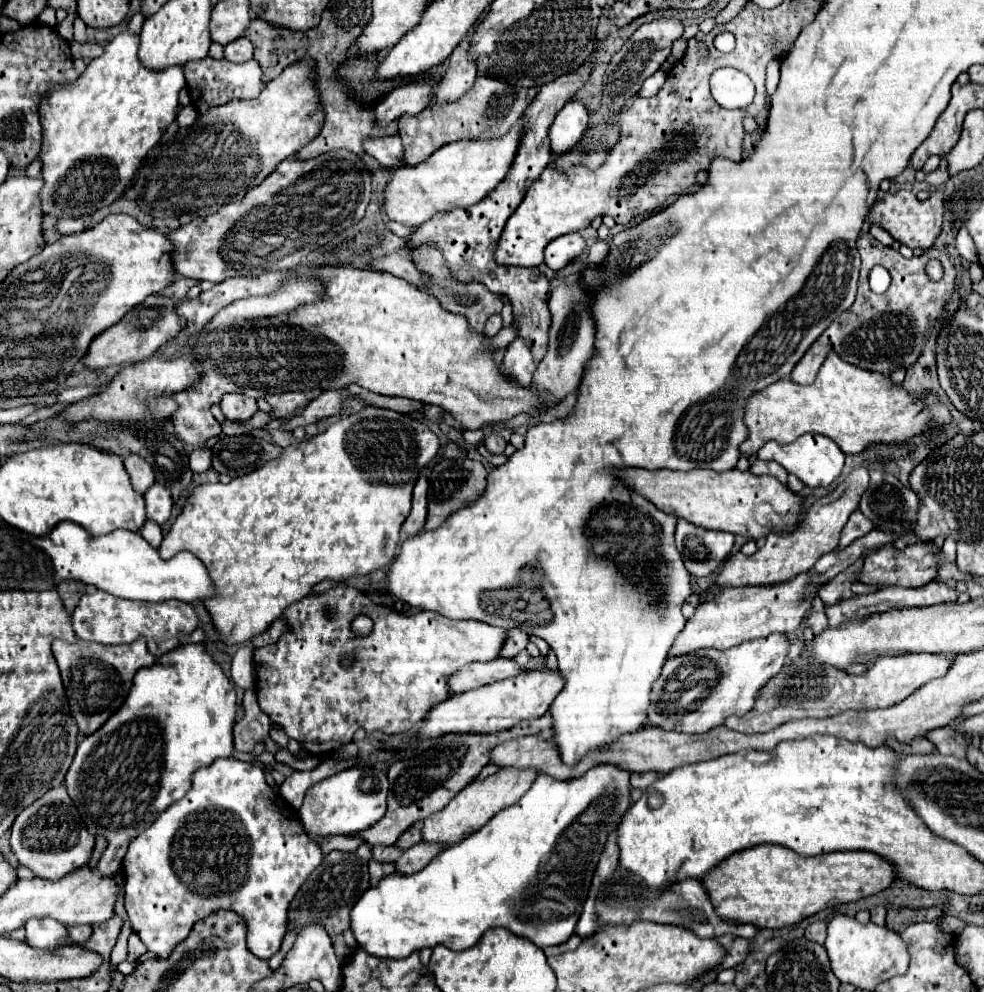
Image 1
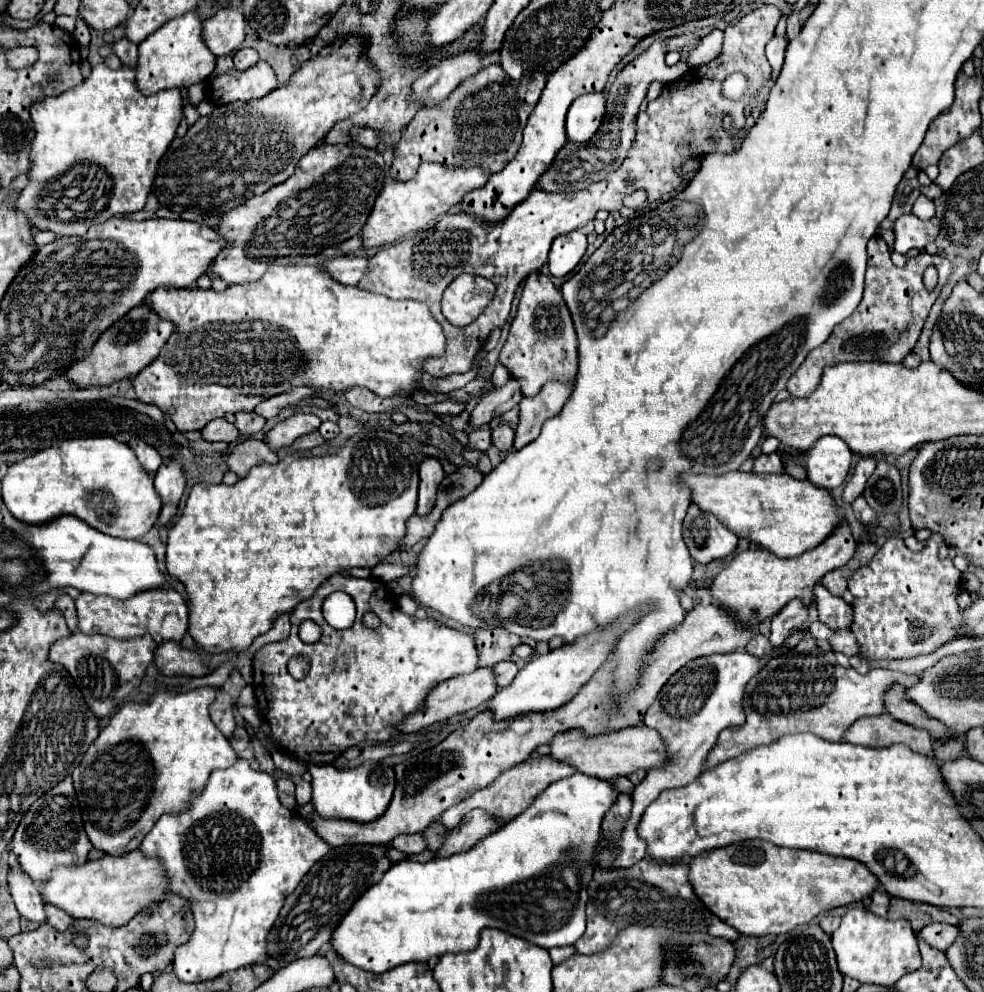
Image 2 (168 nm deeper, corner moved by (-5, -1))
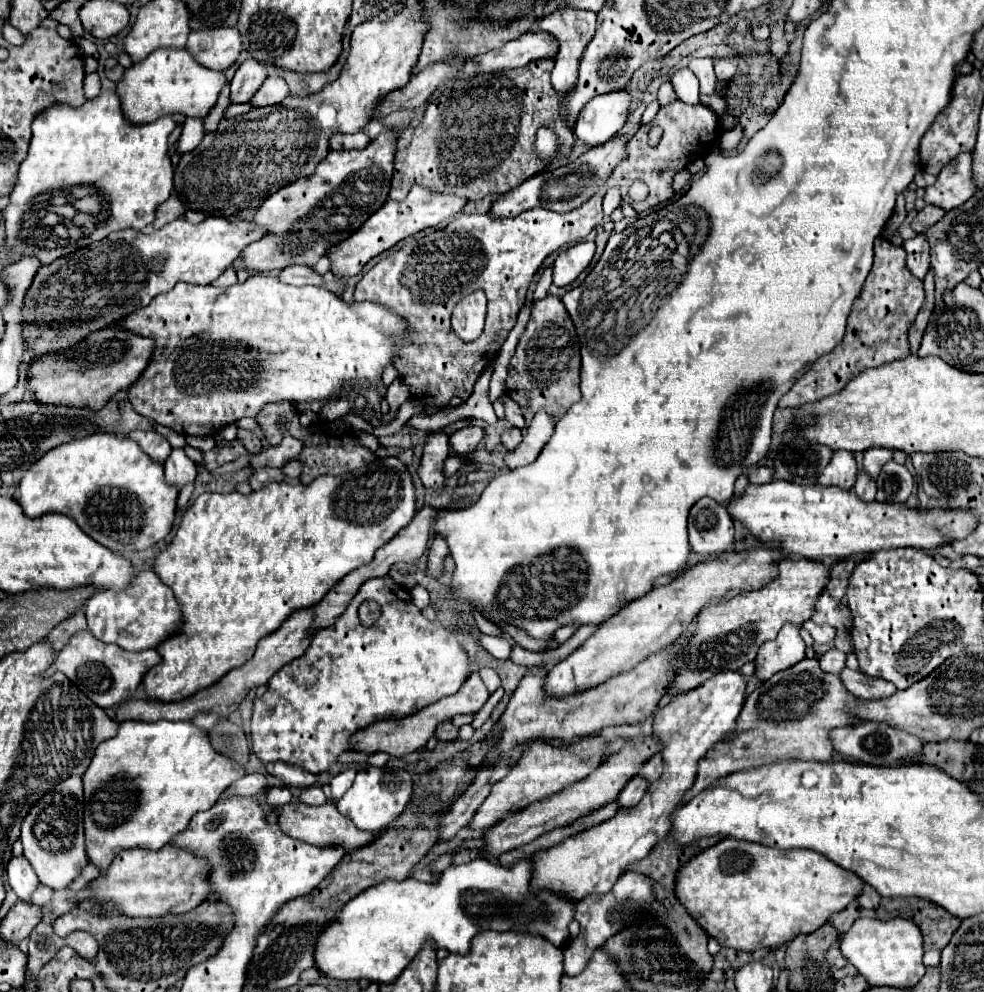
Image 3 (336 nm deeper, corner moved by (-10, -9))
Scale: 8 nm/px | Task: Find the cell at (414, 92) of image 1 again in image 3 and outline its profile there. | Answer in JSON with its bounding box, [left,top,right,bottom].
[454,30,558,80]

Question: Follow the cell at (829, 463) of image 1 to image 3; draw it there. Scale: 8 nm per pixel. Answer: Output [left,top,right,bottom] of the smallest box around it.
[818,452,858,490]

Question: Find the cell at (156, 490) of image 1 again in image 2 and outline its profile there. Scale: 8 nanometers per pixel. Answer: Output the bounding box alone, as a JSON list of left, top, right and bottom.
[155,460,187,504]

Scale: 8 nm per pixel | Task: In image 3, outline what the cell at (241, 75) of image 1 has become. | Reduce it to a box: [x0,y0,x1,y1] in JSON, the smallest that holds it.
[250,74,288,106]

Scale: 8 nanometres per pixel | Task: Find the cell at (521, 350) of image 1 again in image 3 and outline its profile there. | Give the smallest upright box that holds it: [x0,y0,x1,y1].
[450,426,484,454]

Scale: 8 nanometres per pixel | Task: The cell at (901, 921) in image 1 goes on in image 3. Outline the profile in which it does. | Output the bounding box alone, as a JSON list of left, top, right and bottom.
[876,900,960,950]

